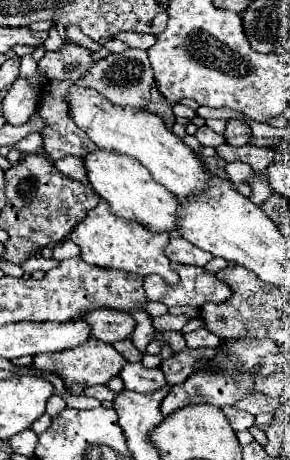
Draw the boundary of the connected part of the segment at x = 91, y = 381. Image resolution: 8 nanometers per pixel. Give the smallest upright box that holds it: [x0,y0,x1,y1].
[32,337,128,395]

